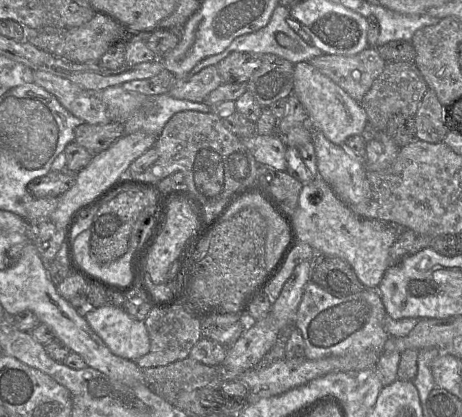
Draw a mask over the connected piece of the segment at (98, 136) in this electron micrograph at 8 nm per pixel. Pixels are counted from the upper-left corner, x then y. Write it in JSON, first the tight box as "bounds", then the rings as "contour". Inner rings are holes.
{"bounds":[74,122,124,156],"contour":[[[109,122],[101,125],[82,123],[75,128],[74,142],[94,156],[108,149],[123,135],[124,124],[120,122]]]}

